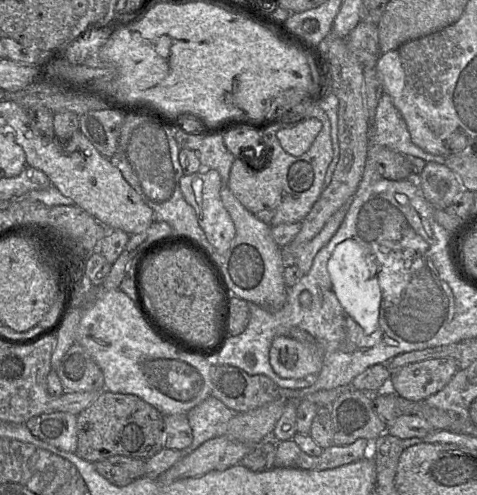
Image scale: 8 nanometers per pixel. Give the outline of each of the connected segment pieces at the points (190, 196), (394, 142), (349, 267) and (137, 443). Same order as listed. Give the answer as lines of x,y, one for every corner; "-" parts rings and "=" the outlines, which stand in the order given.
202,168
199,172
183,175
180,178
180,190
184,199
195,210
198,223
217,256
222,256
228,250
236,234
234,223
221,201
220,190
222,186
221,176
214,169
=
386,93
381,96
369,130
370,145
379,145
397,151
404,156
414,156
427,162
446,165
443,156
430,154
416,146
406,123
=
353,239
339,243
327,263
327,270
333,290
344,310
369,334
378,327
379,309
382,290
377,277
370,272
366,262
366,253
362,246
=
101,391
100,396
77,415
75,454
90,463
112,456
147,460
164,448
164,416
136,395

